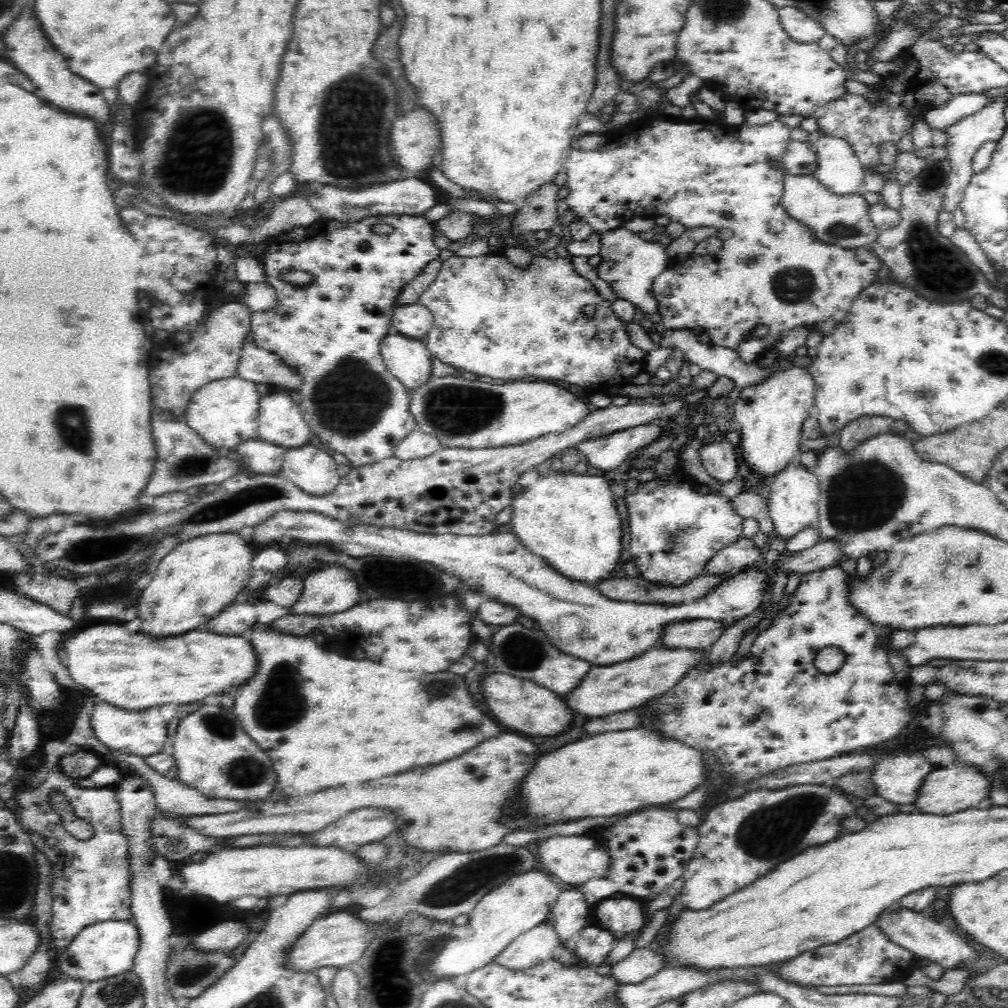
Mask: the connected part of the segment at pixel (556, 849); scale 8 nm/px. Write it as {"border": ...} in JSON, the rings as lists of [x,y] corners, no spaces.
{"border":[[[583,835],[580,836],[550,836],[546,840],[541,840],[538,844],[538,860],[542,866],[555,874],[556,880],[562,884],[568,884],[565,887],[571,887],[572,884],[580,884],[593,878],[605,877],[611,858],[608,851],[600,847],[594,840]]]}

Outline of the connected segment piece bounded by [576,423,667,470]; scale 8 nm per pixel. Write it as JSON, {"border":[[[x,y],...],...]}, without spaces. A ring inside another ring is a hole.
{"border":[[[652,424],[634,426],[602,438],[590,439],[576,444],[576,449],[587,458],[590,466],[600,470],[612,470],[625,466],[626,458],[654,441],[665,437],[662,428]]]}

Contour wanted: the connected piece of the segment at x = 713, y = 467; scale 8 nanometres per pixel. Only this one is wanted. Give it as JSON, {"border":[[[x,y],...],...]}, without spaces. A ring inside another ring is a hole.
{"border":[[[728,440],[700,446],[700,461],[714,480],[727,483],[738,474],[738,458]]]}

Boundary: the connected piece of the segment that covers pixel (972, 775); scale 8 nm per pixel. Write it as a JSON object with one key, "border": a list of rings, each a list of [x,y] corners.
{"border":[[[955,762],[948,767],[934,768],[931,774],[928,774],[914,804],[920,813],[952,814],[958,810],[972,808],[984,798],[988,798],[991,787],[991,779],[982,771],[975,770],[974,766],[971,768],[964,763]]]}

